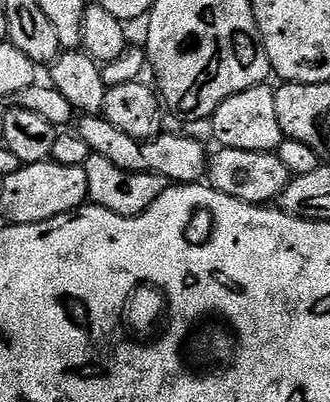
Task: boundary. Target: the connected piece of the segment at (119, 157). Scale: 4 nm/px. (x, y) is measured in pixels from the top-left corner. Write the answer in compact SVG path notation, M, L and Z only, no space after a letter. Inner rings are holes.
M82 115L77 118L76 132L88 143L96 155L116 163L129 173L159 173L167 182L192 185L201 182L208 173L208 152L194 137L181 137L178 133L163 132L153 141L137 141L132 135L124 135L120 127L112 127L101 115Z

